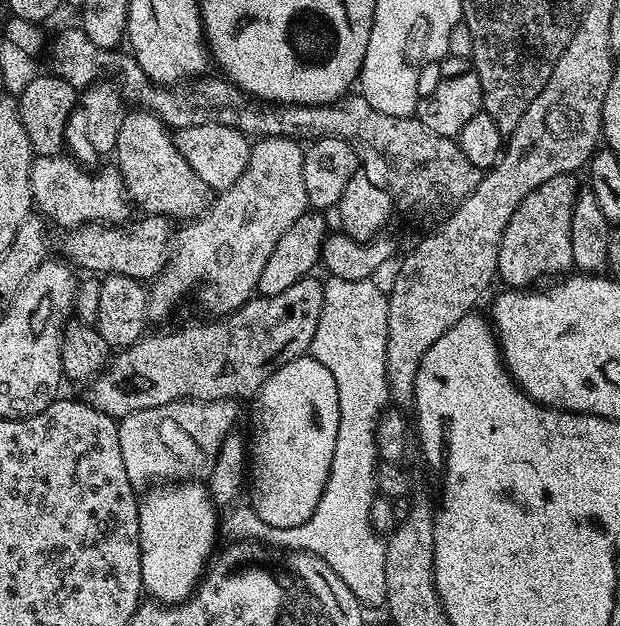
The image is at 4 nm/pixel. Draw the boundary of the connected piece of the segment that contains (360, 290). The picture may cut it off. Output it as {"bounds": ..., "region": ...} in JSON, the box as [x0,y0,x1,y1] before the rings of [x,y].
{"bounds":[220,276,391,607],"region":[[[329,276],[323,282],[324,300],[320,307],[320,323],[316,323],[316,335],[312,335],[312,343],[308,350],[309,356],[315,357],[320,363],[324,363],[324,367],[328,367],[328,371],[332,371],[332,379],[336,379],[336,395],[340,403],[340,427],[336,427],[336,451],[332,451],[332,467],[328,471],[328,483],[324,483],[324,495],[320,495],[320,503],[316,503],[316,511],[312,511],[312,515],[308,515],[308,519],[304,519],[304,523],[300,523],[300,527],[272,527],[268,523],[264,523],[264,519],[260,519],[260,515],[256,515],[256,511],[249,504],[242,503],[237,507],[231,508],[230,514],[225,514],[224,520],[220,525],[220,533],[227,542],[232,541],[258,541],[261,545],[268,545],[272,549],[281,549],[283,551],[304,551],[310,553],[314,557],[324,559],[324,563],[328,563],[328,567],[332,567],[332,571],[336,571],[336,575],[340,579],[344,579],[344,583],[348,587],[348,591],[352,591],[352,595],[356,595],[356,599],[363,607],[370,605],[386,604],[387,580],[385,579],[385,551],[386,541],[380,536],[370,521],[372,515],[372,505],[378,488],[378,478],[376,470],[380,464],[378,456],[378,447],[376,445],[376,427],[378,420],[382,417],[382,413],[391,404],[388,371],[385,369],[385,356],[388,348],[388,303],[389,296],[384,289],[380,289],[377,280],[366,278],[364,280],[346,280],[340,276]]]}

